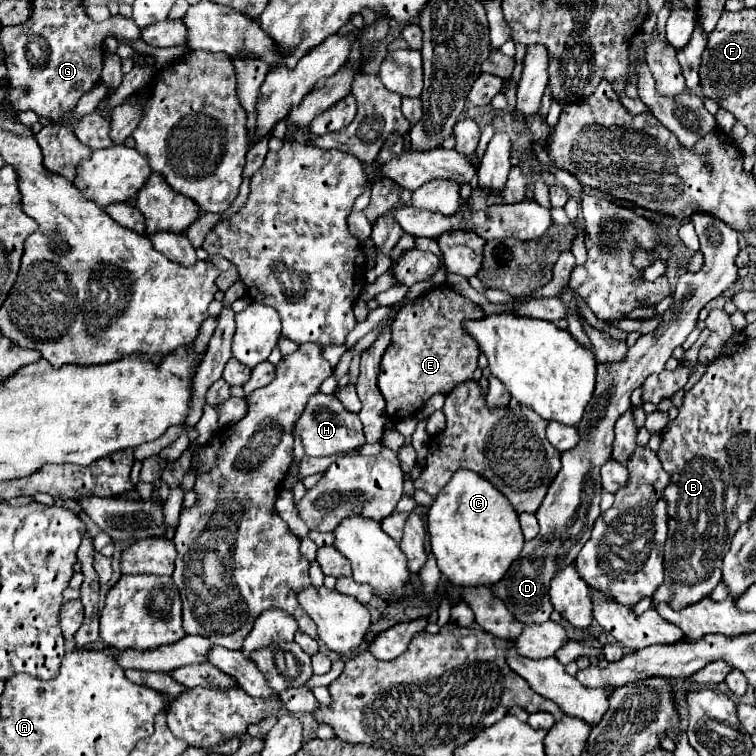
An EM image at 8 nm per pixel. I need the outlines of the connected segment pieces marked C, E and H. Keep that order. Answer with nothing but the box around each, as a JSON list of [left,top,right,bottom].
[[428,470,524,586],[378,284,484,420],[294,394,364,456]]

